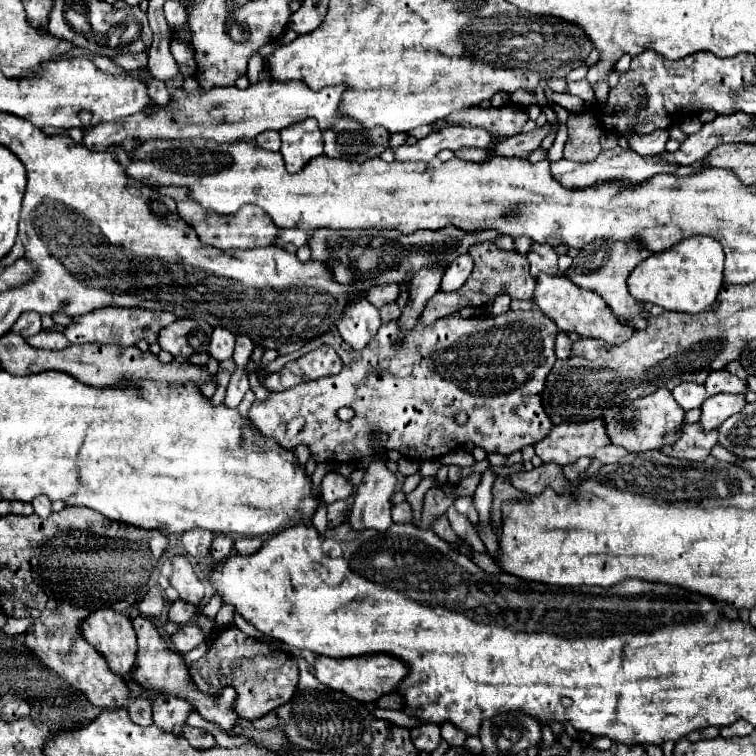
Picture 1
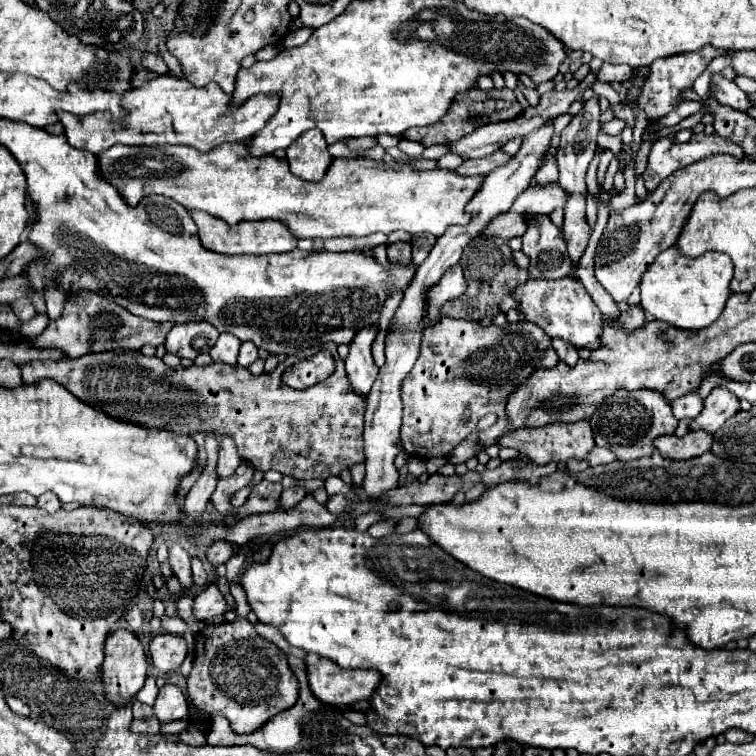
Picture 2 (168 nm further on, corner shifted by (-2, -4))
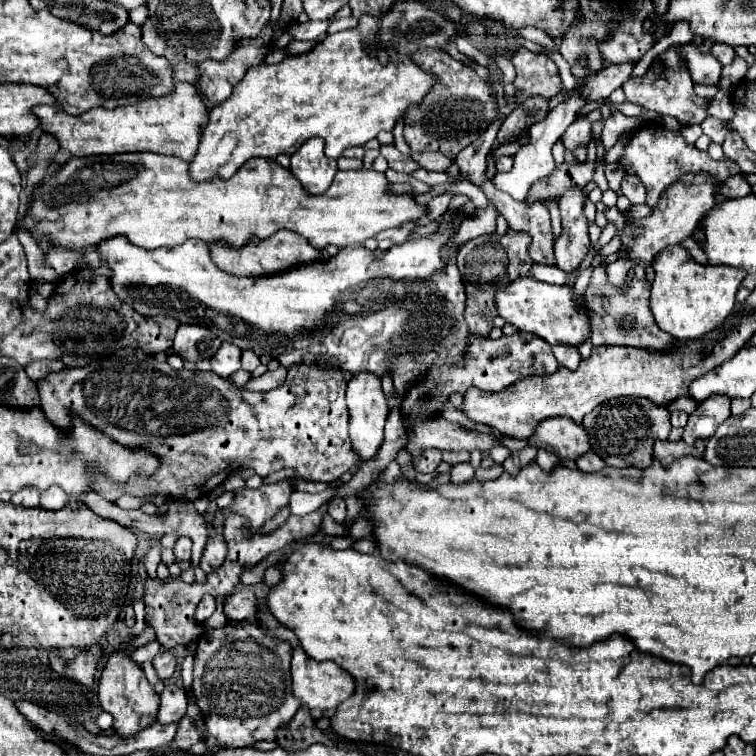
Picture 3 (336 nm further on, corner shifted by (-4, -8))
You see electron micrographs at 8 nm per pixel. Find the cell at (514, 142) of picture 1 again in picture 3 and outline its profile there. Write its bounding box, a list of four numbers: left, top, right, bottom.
[412,169,466,187]

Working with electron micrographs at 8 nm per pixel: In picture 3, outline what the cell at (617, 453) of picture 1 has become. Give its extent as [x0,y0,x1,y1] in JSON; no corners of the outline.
[576,451,606,471]

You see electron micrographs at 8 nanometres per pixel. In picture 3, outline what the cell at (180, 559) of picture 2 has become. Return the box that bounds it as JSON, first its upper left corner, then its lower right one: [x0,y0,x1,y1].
[174,537,192,561]

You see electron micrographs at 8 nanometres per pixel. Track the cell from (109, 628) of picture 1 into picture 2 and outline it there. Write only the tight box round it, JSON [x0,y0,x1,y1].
[100,629,148,707]

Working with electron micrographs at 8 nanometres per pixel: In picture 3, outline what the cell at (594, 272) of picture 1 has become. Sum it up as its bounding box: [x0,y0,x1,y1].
[620,175,752,267]

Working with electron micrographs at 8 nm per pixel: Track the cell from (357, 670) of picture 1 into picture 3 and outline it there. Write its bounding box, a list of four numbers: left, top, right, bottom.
[292,647,356,711]

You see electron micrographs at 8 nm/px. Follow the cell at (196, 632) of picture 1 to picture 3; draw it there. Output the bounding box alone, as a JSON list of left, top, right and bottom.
[152,651,176,679]

